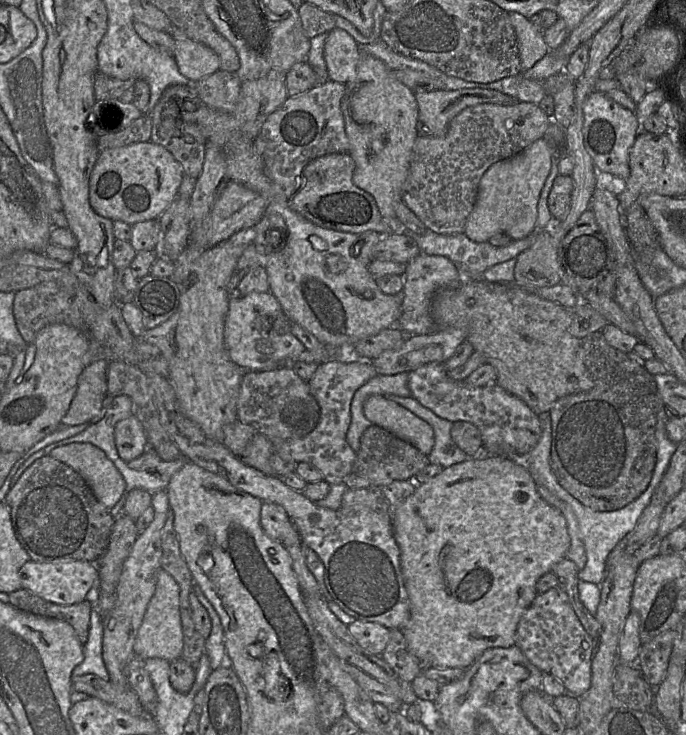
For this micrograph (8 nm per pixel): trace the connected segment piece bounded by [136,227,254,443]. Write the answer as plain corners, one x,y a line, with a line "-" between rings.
253,227
242,229
224,242
205,250
193,265
191,283
180,294
174,314
161,325
146,330
141,337
136,337
160,349
168,362
168,379
175,390
179,408
189,419
198,424
208,437
220,443
224,439
225,427
238,419
237,401
240,384
247,372
231,360
224,341
225,317
231,298
228,282
240,256
245,248
252,244
253,239

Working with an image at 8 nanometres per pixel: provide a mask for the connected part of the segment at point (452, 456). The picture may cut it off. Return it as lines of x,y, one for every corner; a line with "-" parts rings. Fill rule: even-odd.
394,394
384,396
410,410
433,428
435,443
431,453
428,455
431,464
438,464
447,468
454,464
464,462
469,458
451,438
450,431
453,425
452,422
440,418
430,409
422,406
413,397
401,397

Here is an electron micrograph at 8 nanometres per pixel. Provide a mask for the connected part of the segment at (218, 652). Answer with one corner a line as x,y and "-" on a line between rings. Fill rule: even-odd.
196,583
193,584
192,592
201,605
207,610
211,620
211,632
206,640
204,655
207,656
212,671
215,671
226,664
223,628
220,617

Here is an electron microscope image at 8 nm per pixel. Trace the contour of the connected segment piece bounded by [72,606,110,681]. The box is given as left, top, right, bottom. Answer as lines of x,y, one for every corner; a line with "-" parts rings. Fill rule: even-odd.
92,606
89,635
84,644
84,659
72,673
72,680
83,675
95,675
108,681
109,674
102,655
103,618
96,607

